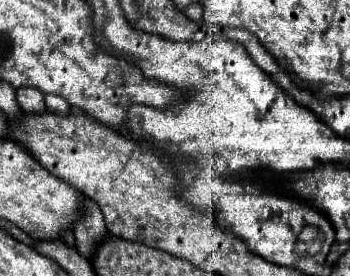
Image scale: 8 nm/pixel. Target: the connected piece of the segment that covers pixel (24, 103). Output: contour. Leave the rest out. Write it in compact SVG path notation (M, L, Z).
M18 88L16 90L16 100L18 100L20 108L28 114L44 114L46 112L44 94L36 88Z

